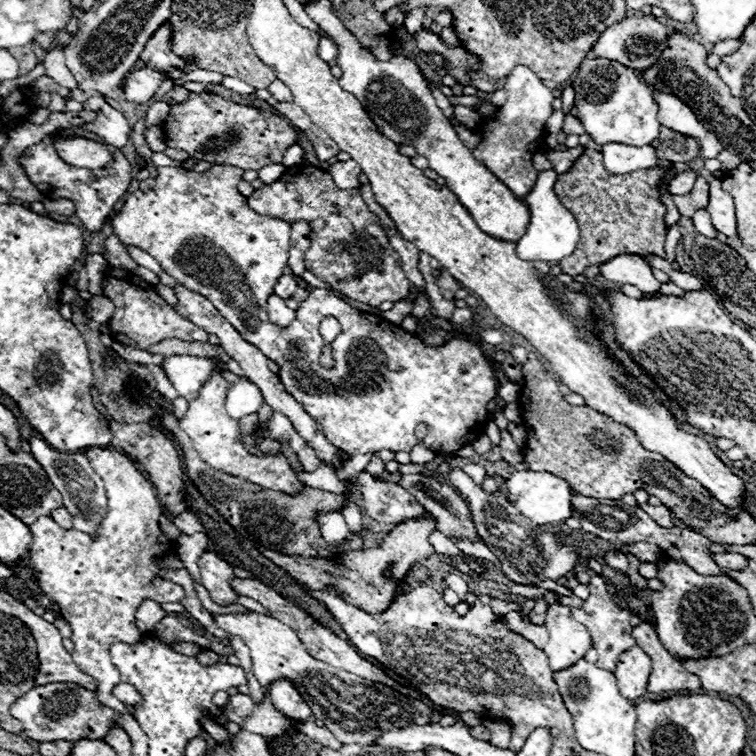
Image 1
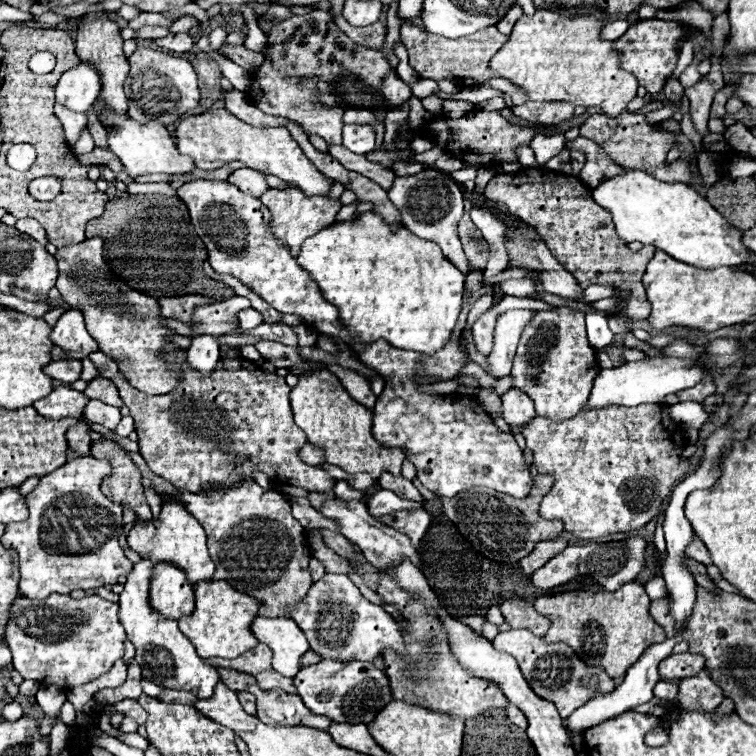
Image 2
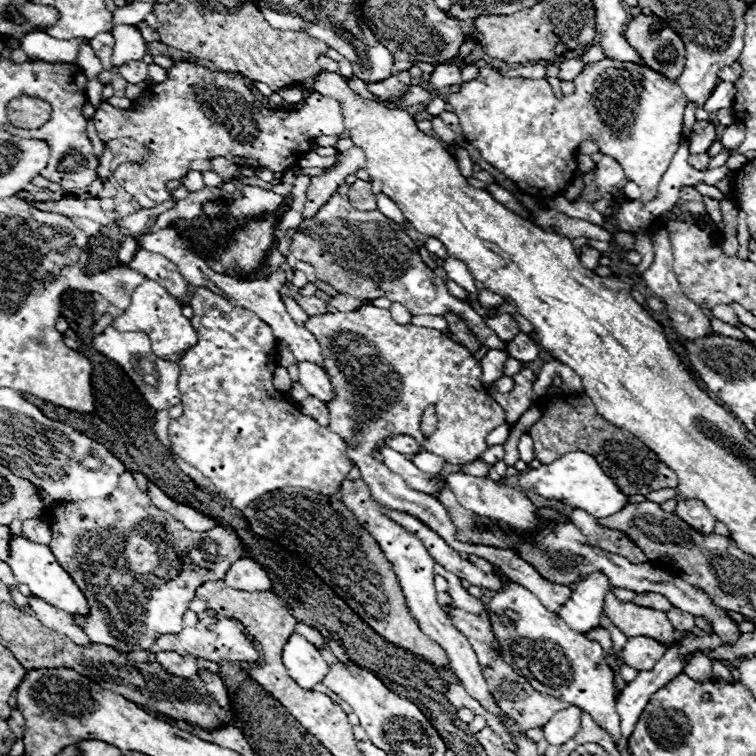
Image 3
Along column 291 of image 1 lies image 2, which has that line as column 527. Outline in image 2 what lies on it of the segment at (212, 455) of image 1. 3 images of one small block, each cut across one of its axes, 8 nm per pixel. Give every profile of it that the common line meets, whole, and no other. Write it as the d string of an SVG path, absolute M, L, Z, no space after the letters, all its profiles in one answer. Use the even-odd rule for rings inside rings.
M450 336L448 344L436 354L418 354L412 350L400 350L386 340L374 344L362 344L360 352L368 352L368 358L360 360L364 366L376 370L384 380L384 392L374 406L374 438L384 446L398 446L408 460L416 466L420 482L436 496L452 498L462 490L474 486L494 488L514 498L528 496L532 488L532 476L524 462L524 454L510 432L502 432L494 426L492 418L484 412L472 396L462 394L428 394L420 392L418 376L438 378L440 382L452 380L466 366L466 354L460 338Z

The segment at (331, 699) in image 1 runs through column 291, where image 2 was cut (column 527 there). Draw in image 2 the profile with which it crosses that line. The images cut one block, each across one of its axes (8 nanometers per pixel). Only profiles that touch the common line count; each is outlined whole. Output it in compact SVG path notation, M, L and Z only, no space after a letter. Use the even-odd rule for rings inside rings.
M512 628L508 632L500 632L492 640L492 644L500 652L508 652L516 658L516 662L518 662L524 678L528 680L530 688L534 692L538 692L540 698L554 702L562 718L570 716L570 712L574 712L574 708L580 708L582 704L586 704L590 698L596 696L592 690L586 690L580 684L580 680L584 676L592 676L592 674L600 676L600 686L598 686L600 694L606 694L606 692L614 690L614 680L602 668L586 666L586 662L582 662L578 658L578 654L568 644L562 644L562 642L560 644L546 644L544 636L532 634L528 628Z

